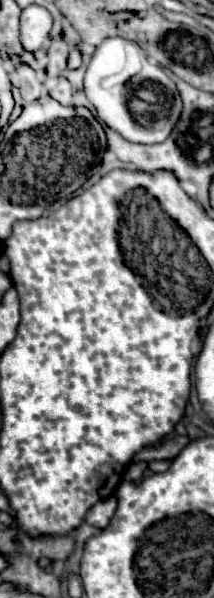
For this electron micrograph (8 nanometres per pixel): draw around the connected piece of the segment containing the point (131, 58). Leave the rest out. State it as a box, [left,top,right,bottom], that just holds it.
[84,39,182,143]

